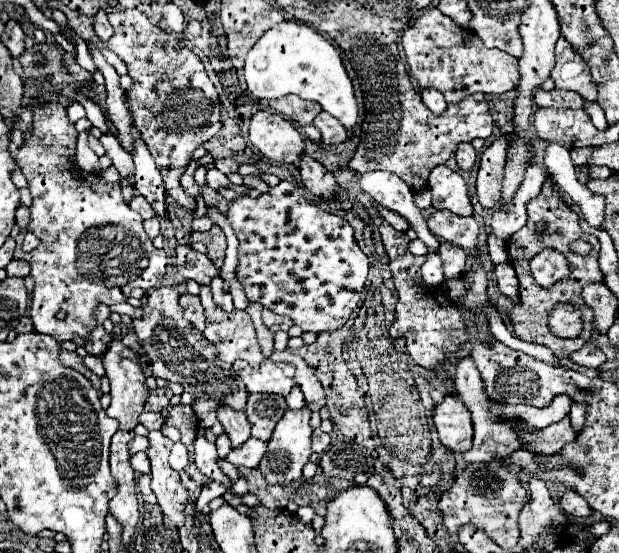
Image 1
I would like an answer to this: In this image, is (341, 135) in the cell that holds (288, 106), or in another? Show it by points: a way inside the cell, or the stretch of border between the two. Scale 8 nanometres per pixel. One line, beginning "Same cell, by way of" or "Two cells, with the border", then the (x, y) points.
Two cells, with the border (320, 143), (322, 136), (320, 130), (313, 122), (314, 117), (322, 111)

